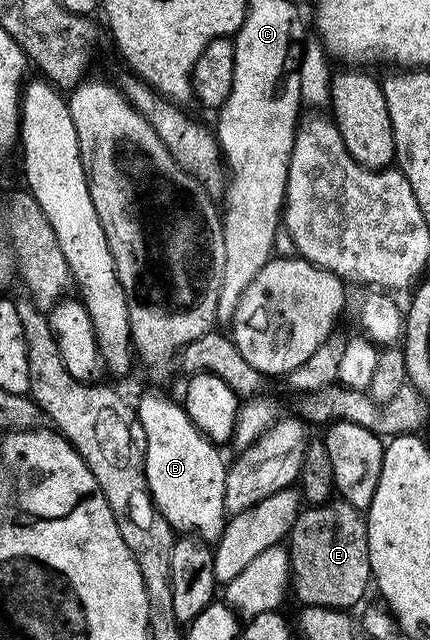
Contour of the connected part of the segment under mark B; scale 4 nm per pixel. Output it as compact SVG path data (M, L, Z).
M150 392L142 401L137 401L138 421L144 426L146 435L146 477L154 504L175 533L185 534L207 542L217 542L225 529L228 513L224 506L227 461L222 461L219 449L192 422L185 407L158 392Z

